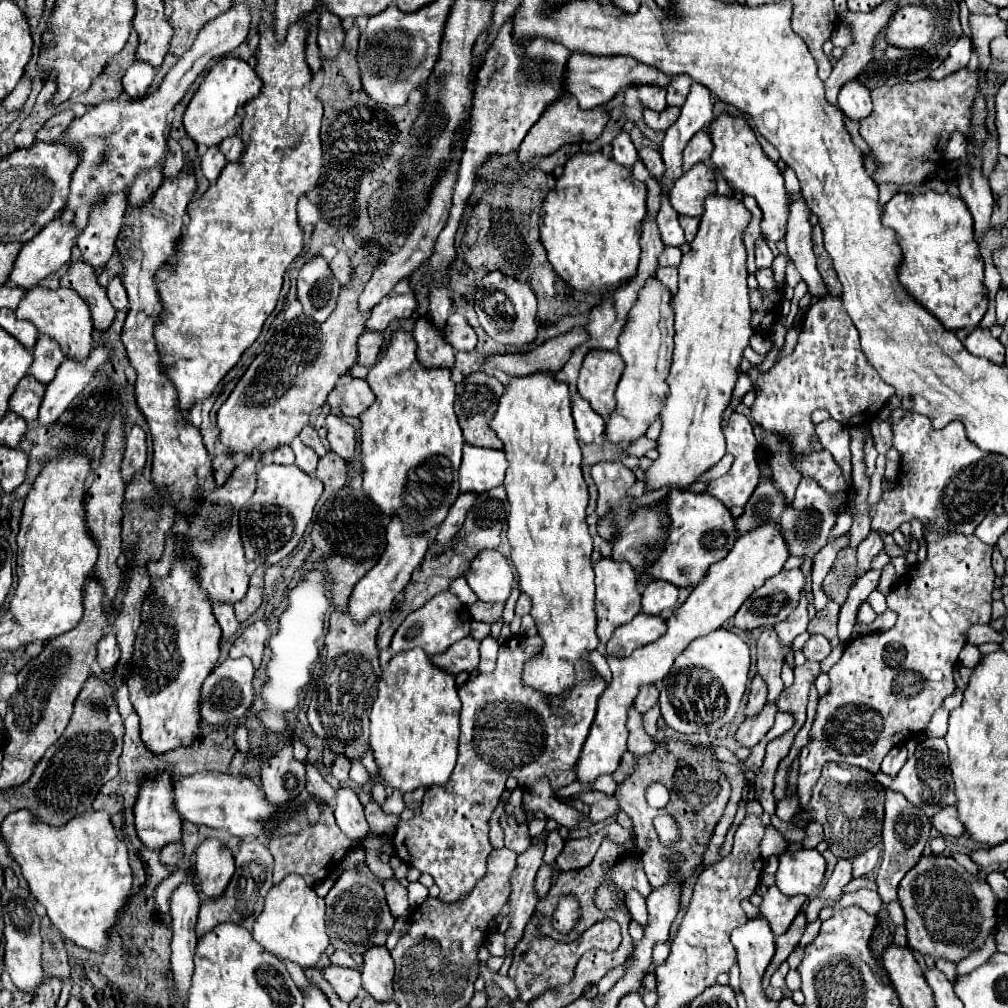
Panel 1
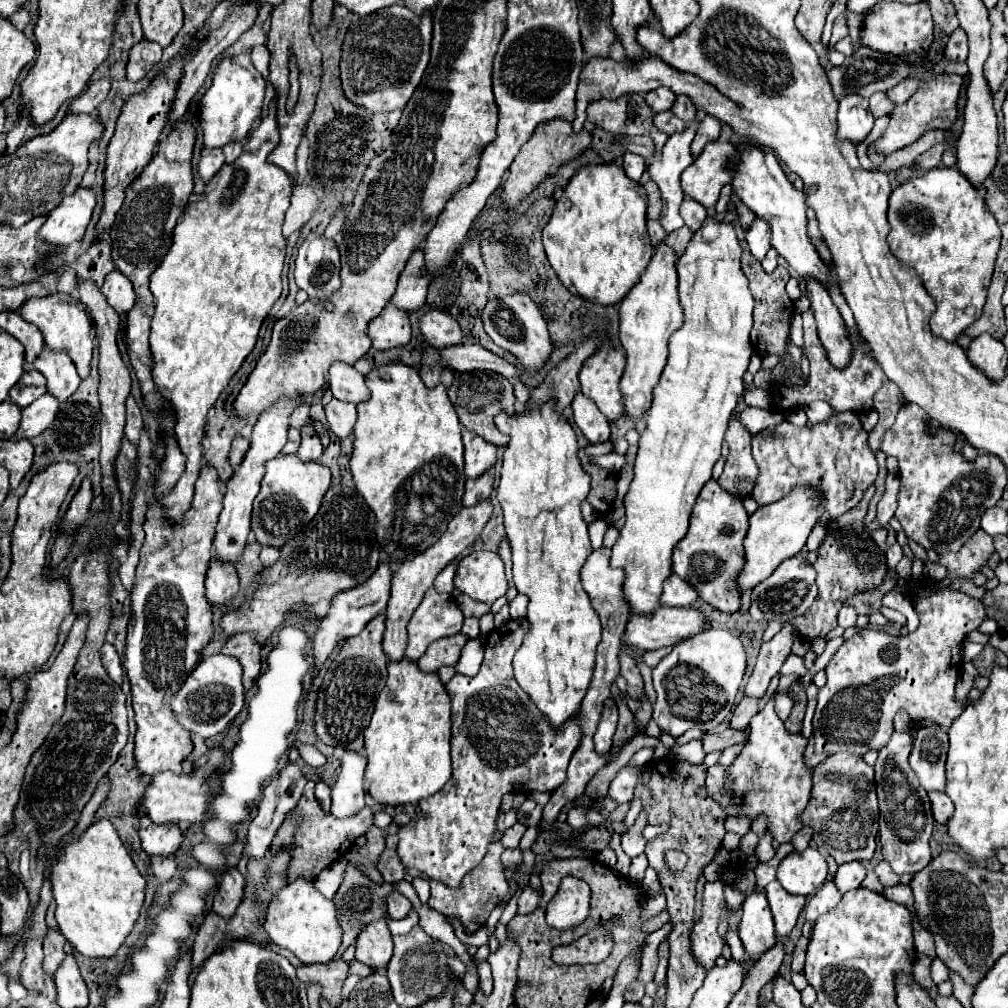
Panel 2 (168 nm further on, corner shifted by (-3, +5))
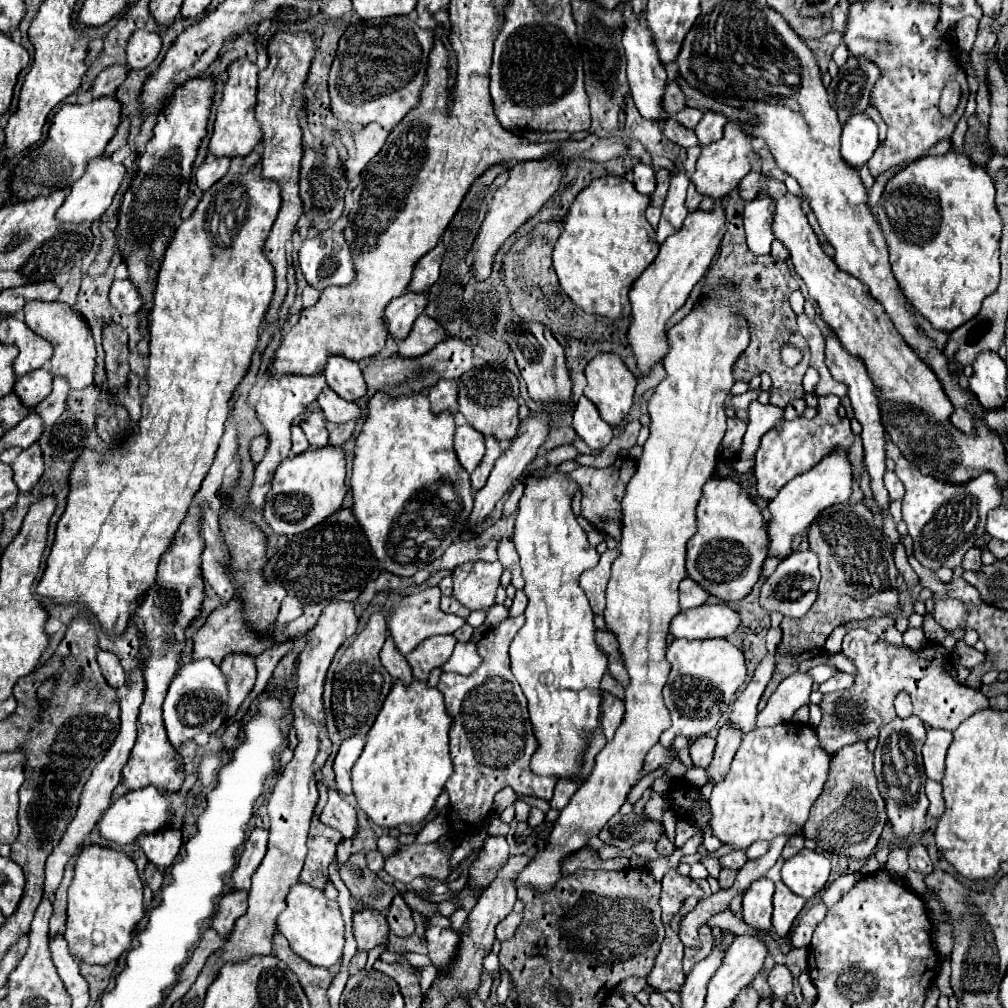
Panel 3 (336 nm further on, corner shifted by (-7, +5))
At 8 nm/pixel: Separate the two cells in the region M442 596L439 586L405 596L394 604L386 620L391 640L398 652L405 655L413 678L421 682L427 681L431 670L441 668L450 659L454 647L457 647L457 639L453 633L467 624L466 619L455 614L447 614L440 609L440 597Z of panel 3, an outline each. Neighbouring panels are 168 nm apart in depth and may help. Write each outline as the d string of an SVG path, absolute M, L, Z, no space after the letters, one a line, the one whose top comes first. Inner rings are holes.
M435 586L422 590L418 594L405 596L394 604L386 623L389 636L391 636L391 640L402 655L408 655L429 636L453 635L455 630L467 624L466 619L455 614L447 614L440 609L440 597L442 596L440 587Z
M453 635L429 636L419 647L405 655L413 678L421 682L427 681L431 670L441 668L457 647L457 639Z

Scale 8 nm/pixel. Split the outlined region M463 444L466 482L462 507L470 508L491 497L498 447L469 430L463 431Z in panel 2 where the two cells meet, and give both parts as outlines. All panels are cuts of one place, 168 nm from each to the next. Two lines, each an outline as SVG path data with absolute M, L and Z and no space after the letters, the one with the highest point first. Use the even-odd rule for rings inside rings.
M469 430L463 431L463 444L466 479L476 480L488 470L494 470L498 460L496 445Z
M490 469L476 480L466 479L465 492L462 497L462 507L470 508L480 504L483 500L489 500L494 490L494 470Z

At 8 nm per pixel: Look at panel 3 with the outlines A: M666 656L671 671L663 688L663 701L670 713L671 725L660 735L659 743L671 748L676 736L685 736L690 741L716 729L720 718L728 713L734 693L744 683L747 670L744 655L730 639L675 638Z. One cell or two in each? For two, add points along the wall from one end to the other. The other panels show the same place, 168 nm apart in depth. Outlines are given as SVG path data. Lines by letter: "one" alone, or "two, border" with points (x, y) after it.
A: one

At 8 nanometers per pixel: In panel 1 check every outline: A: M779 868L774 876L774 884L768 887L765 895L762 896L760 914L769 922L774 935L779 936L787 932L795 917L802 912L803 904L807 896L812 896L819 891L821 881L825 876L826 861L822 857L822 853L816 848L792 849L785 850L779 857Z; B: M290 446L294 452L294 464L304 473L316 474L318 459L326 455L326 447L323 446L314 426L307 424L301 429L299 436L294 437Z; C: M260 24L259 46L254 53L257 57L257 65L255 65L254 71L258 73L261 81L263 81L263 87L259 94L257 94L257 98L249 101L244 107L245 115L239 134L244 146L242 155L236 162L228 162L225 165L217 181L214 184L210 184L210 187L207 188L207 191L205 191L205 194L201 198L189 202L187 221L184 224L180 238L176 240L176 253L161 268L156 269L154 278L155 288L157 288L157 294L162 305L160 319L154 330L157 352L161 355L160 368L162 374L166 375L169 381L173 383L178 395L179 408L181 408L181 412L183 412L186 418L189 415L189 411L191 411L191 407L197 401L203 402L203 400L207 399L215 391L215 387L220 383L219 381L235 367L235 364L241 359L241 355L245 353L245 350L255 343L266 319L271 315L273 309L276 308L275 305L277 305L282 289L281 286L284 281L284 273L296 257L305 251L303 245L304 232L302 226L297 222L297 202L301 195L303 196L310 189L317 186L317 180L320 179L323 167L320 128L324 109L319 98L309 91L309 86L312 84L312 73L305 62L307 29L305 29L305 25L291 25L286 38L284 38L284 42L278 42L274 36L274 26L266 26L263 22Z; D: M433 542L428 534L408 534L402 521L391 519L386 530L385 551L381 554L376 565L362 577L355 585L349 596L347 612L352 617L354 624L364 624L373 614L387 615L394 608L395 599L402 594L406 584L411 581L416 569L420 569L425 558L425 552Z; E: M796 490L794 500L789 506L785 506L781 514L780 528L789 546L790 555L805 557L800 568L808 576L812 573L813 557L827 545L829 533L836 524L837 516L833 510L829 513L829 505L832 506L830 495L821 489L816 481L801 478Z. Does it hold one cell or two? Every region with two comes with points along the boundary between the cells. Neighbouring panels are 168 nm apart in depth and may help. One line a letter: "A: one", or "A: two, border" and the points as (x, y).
A: two, border (774, 883), (784, 894), (804, 894), (806, 896)
B: two, border (299, 436), (300, 440), (310, 446), (320, 457)
C: one
D: one
E: one

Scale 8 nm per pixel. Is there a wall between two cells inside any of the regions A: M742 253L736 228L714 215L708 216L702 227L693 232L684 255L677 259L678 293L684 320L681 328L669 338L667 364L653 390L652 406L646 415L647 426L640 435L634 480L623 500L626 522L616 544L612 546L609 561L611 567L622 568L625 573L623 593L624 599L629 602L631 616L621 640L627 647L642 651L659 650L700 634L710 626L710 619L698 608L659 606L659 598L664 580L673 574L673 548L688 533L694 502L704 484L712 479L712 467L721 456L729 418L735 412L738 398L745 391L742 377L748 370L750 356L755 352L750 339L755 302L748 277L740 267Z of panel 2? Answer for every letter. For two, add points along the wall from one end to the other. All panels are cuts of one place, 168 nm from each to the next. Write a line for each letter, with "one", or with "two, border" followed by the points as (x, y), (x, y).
A: two, border (659, 607), (649, 614), (631, 615)

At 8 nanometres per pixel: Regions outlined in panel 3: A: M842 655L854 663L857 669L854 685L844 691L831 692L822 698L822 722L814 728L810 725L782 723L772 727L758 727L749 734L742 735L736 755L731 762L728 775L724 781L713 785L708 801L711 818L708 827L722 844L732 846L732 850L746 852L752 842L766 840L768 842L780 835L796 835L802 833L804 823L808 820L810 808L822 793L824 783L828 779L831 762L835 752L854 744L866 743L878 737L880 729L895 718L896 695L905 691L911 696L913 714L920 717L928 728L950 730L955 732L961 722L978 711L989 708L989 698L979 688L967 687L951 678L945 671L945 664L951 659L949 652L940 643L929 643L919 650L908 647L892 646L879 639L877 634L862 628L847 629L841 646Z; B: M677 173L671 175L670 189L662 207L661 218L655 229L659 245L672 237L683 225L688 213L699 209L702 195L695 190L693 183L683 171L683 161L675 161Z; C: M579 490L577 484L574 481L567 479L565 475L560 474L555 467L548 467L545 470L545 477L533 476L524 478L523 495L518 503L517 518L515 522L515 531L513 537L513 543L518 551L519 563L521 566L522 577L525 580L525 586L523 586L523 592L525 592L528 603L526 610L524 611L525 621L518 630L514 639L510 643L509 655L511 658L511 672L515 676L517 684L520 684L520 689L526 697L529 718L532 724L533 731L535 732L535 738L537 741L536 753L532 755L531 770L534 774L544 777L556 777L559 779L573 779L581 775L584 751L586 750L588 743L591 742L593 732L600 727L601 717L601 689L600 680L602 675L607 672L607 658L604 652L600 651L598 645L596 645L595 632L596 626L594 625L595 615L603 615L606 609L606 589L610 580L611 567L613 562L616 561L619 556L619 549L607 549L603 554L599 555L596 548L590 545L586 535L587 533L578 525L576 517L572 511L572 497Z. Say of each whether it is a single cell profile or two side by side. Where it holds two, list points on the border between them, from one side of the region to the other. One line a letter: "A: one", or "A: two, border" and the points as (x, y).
A: two, border (815, 728), (815, 734), (821, 746), (829, 753), (834, 754)
B: two, border (690, 182), (687, 185), (684, 199), (685, 208), (689, 212)
C: two, border (600, 555), (597, 562), (578, 578), (579, 587), (595, 614)

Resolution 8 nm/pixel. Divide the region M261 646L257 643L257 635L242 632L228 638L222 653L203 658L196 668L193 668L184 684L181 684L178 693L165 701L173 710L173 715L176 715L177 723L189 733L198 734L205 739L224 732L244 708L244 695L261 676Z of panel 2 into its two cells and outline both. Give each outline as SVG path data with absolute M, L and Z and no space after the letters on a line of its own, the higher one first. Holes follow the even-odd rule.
M242 632L228 638L222 648L222 653L236 657L244 670L243 684L246 691L250 690L262 673L262 645L257 643L257 635Z
M218 653L202 661L193 668L192 674L181 684L178 693L167 698L165 703L176 715L177 723L191 734L202 738L213 738L224 732L245 705L246 690L243 684L244 670L239 660L224 653Z

